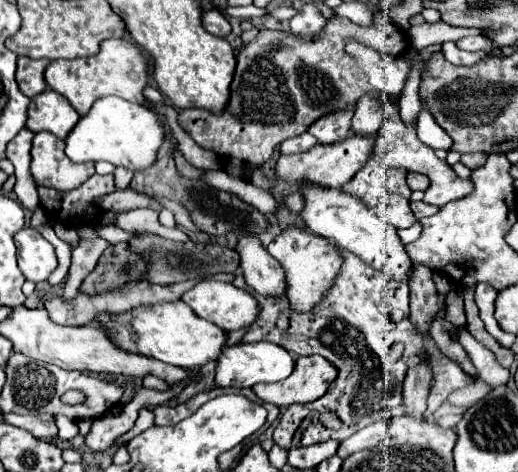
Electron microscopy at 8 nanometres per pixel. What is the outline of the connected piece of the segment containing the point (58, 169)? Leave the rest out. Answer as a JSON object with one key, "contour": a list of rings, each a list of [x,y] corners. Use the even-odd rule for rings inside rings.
{"contour":[[[40,131],[32,141],[32,177],[36,185],[68,191],[94,175],[94,163],[78,165],[64,153],[64,141],[48,131]]]}

